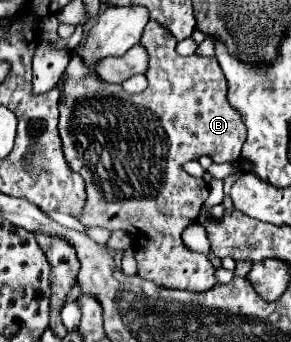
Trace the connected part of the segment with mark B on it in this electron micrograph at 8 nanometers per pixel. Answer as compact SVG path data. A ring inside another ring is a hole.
M151 20L141 38L141 46L149 54L149 68L145 74L149 86L141 94L127 94L121 84L109 84L99 78L99 100L91 100L93 70L79 56L73 56L57 86L63 92L59 100L59 136L69 168L79 172L85 180L87 200L77 220L83 226L101 226L107 230L121 228L131 234L135 242L137 274L141 278L165 288L207 292L215 286L215 268L205 254L185 248L181 232L197 220L199 210L209 196L209 186L205 180L189 176L183 170L183 164L197 160L203 154L219 164L238 160L247 130L239 112L233 110L227 100L227 80L215 56L179 56L175 44L175 36L171 36L171 32L159 22Z

